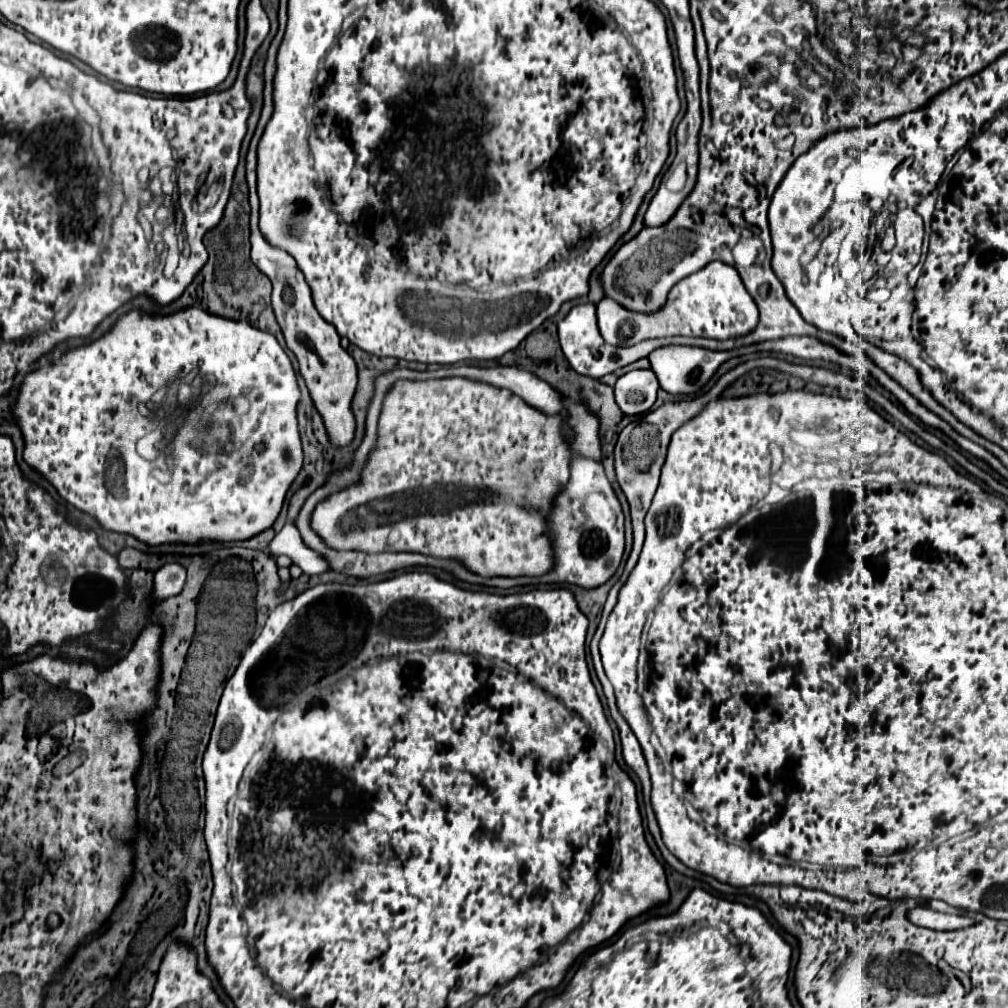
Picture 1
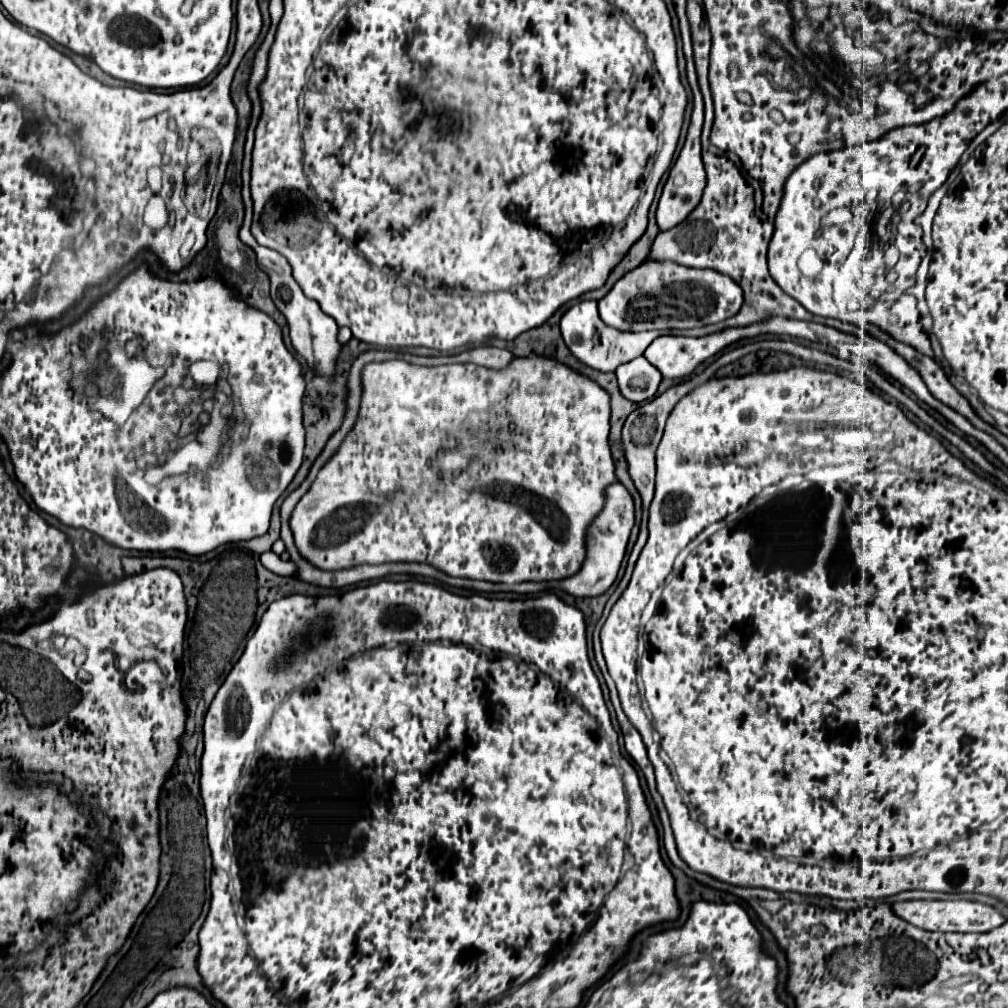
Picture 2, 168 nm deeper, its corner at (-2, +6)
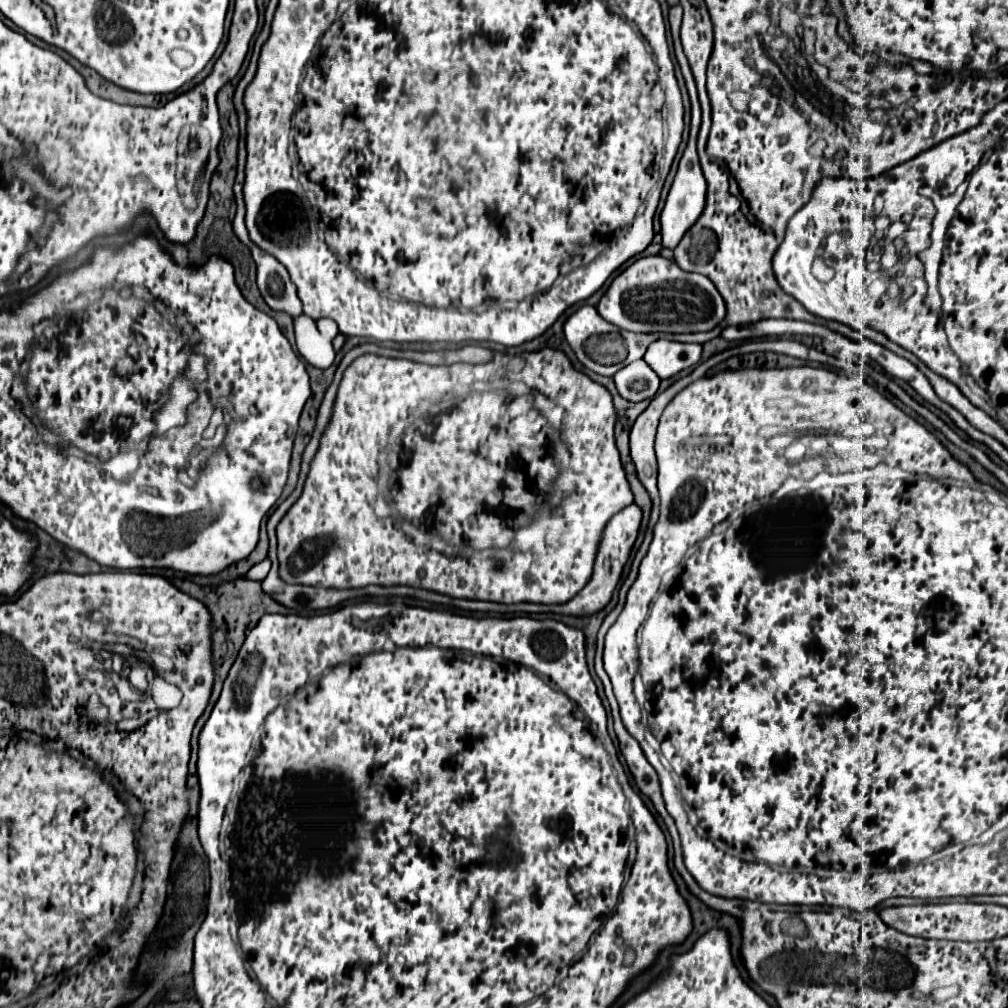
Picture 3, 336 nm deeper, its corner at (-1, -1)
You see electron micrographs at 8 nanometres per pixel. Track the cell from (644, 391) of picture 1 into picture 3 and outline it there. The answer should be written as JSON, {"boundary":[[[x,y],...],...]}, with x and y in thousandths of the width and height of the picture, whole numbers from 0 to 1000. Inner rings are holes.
{"boundary":[[[631,357],[625,363],[613,367],[609,373],[613,391],[623,399],[637,399],[643,395],[649,395],[655,375],[645,367],[645,363],[639,357]]]}

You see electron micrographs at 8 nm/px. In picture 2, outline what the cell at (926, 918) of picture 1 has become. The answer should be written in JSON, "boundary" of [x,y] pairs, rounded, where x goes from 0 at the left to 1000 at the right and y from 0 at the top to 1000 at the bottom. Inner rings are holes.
{"boundary":[[[894,894],[884,898],[886,906],[894,910],[896,914],[914,920],[918,924],[955,924],[955,926],[979,926],[993,916],[997,916],[997,910],[993,904],[989,904],[983,898],[971,896],[971,894]]]}

